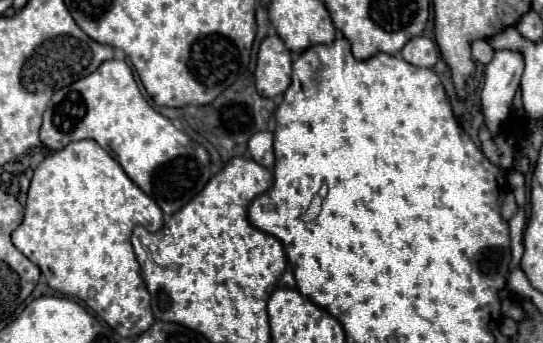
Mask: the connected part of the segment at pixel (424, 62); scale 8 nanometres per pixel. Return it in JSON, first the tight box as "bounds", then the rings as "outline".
{"bounds":[401,36,439,68],"outline":[[[415,36],[413,40],[409,40],[405,44],[405,48],[401,50],[401,56],[413,64],[413,66],[421,66],[421,68],[433,68],[433,64],[439,58],[437,46],[431,38],[427,36]]]}

